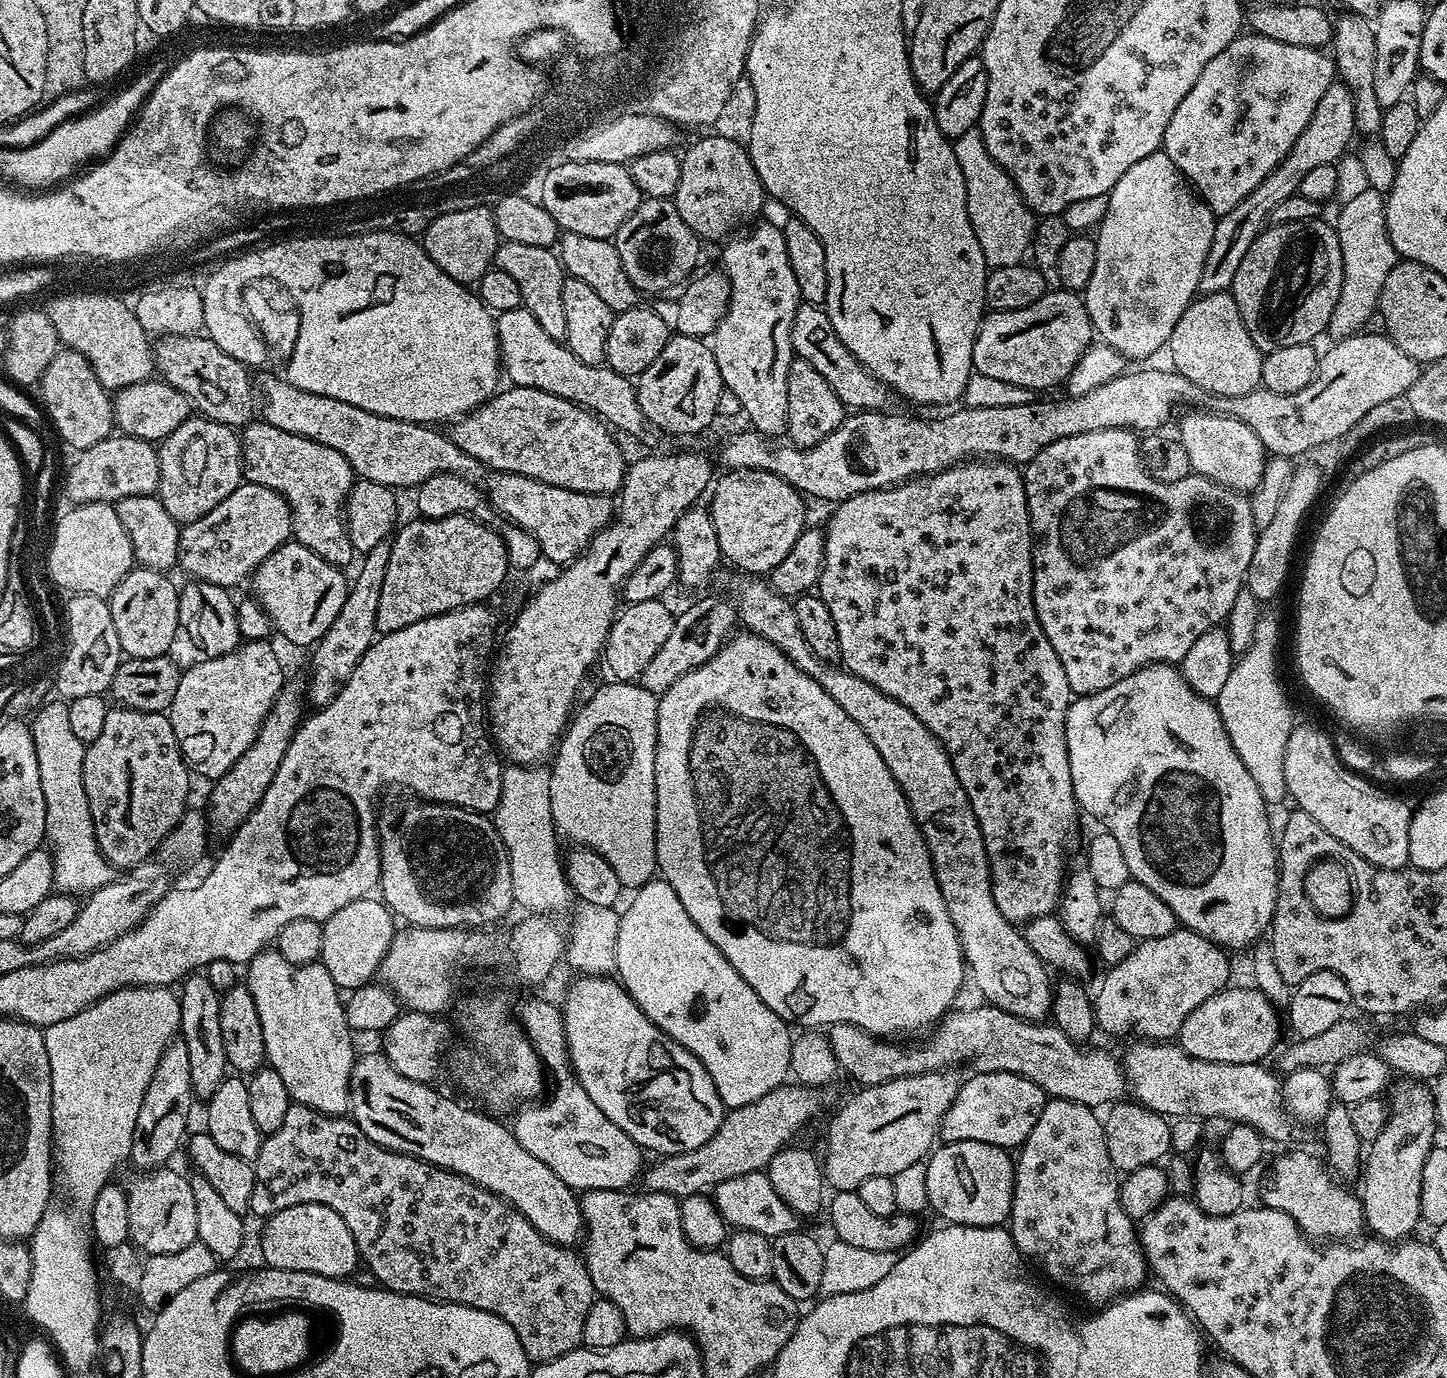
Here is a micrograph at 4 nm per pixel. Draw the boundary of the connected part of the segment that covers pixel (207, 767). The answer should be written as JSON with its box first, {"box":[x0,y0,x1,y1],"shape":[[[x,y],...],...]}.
{"box":[166,640,286,782],"shape":[[[249,640],[241,643],[233,652],[200,658],[193,668],[185,667],[181,671],[178,690],[174,690],[173,704],[166,715],[172,724],[185,764],[195,775],[197,772],[205,776],[208,782],[215,782],[222,774],[226,774],[234,762],[238,762],[238,758],[250,750],[274,698],[278,698],[280,689],[286,683],[280,656],[270,645],[268,640]]]}

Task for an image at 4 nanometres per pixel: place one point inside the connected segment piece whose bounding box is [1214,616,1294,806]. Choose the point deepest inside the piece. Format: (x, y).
(1253, 706)

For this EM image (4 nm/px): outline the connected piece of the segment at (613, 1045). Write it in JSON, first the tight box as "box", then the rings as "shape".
{"box":[562,975,726,1156],"shape":[[[611,975],[575,977],[576,981],[568,988],[564,996],[562,1011],[566,1030],[568,1052],[572,1058],[572,1070],[575,1072],[582,1090],[590,1094],[594,1106],[614,1122],[630,1137],[635,1144],[649,1153],[673,1156],[690,1150],[698,1150],[718,1130],[723,1122],[726,1109],[716,1092],[710,1074],[698,1062],[698,1058],[686,1046],[674,1042],[670,1034],[663,1032],[630,998],[619,979]]]}

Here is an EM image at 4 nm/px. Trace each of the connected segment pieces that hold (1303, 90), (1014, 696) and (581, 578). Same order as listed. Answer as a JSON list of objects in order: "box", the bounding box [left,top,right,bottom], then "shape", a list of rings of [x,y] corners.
[{"box":[1162,34,1337,217],"shape":[[[1241,34],[1222,50],[1222,54],[1206,62],[1206,70],[1198,74],[1198,82],[1194,82],[1190,94],[1182,98],[1182,106],[1178,106],[1174,118],[1170,118],[1162,150],[1170,162],[1178,166],[1209,210],[1222,217],[1234,210],[1234,206],[1238,206],[1238,202],[1253,192],[1284,161],[1286,154],[1290,154],[1298,136],[1306,130],[1306,122],[1310,122],[1322,94],[1326,94],[1337,76],[1336,61],[1327,51],[1286,45],[1255,34]]]},{"box":[818,458,1078,926],"shape":[[[973,458],[967,462],[953,464],[951,468],[935,472],[929,476],[918,476],[914,480],[906,480],[904,483],[891,488],[879,488],[878,490],[870,490],[862,494],[854,494],[850,498],[839,501],[833,508],[836,509],[833,510],[832,517],[828,520],[828,528],[825,527],[823,529],[824,565],[820,571],[818,594],[822,598],[822,602],[826,602],[830,615],[834,617],[834,627],[838,629],[838,646],[840,647],[840,658],[843,667],[851,672],[853,676],[866,678],[866,682],[878,686],[878,690],[882,690],[882,694],[902,702],[902,706],[906,706],[906,710],[910,710],[914,714],[914,718],[918,718],[918,722],[922,722],[926,726],[926,730],[930,730],[936,735],[938,742],[946,750],[946,754],[954,766],[954,774],[958,774],[958,782],[962,782],[962,790],[966,790],[966,794],[970,798],[970,806],[974,810],[974,818],[978,818],[978,826],[982,830],[982,838],[986,846],[988,865],[992,875],[994,902],[1001,914],[1011,924],[1017,926],[1024,926],[1029,920],[1053,915],[1059,909],[1060,898],[1064,894],[1064,882],[1066,879],[1064,851],[1068,848],[1068,839],[1076,832],[1076,812],[1078,813],[1074,786],[1070,778],[1070,758],[1066,750],[1066,714],[1068,713],[1068,707],[1072,705],[1074,697],[1070,690],[1070,682],[1066,682],[1066,670],[1062,670],[1062,662],[1058,658],[1058,654],[1054,654],[1054,646],[1050,646],[1050,638],[1046,638],[1046,634],[1038,622],[1038,614],[1034,610],[1034,602],[1032,601],[1032,546],[1034,537],[1032,534],[1032,523],[1028,517],[1028,503],[1026,502],[1026,490],[1024,489],[1024,477],[1021,469],[1011,462],[995,458]]]},{"box":[486,452,713,766],"shape":[[[672,452],[669,456],[644,456],[641,460],[636,460],[627,465],[624,474],[624,485],[618,493],[618,507],[614,512],[614,519],[609,523],[607,528],[603,528],[596,533],[596,537],[588,543],[587,548],[572,561],[571,564],[563,565],[559,569],[560,572],[553,580],[548,580],[528,601],[524,604],[524,609],[517,614],[512,620],[512,625],[508,628],[508,633],[504,636],[504,649],[499,649],[498,659],[495,661],[494,667],[490,672],[490,695],[486,700],[486,716],[490,721],[490,735],[499,751],[502,753],[505,761],[511,762],[516,766],[536,766],[541,762],[547,761],[549,757],[555,753],[569,723],[570,717],[574,712],[574,704],[572,708],[572,699],[580,692],[580,687],[584,684],[584,675],[592,668],[595,660],[601,659],[604,651],[604,643],[608,637],[608,632],[612,629],[612,621],[618,615],[618,590],[623,589],[626,578],[638,566],[638,562],[642,562],[642,558],[646,558],[646,554],[656,544],[661,543],[671,533],[672,528],[676,524],[676,519],[697,503],[696,500],[700,495],[709,491],[710,485],[713,483],[712,464],[700,452]]]}]

